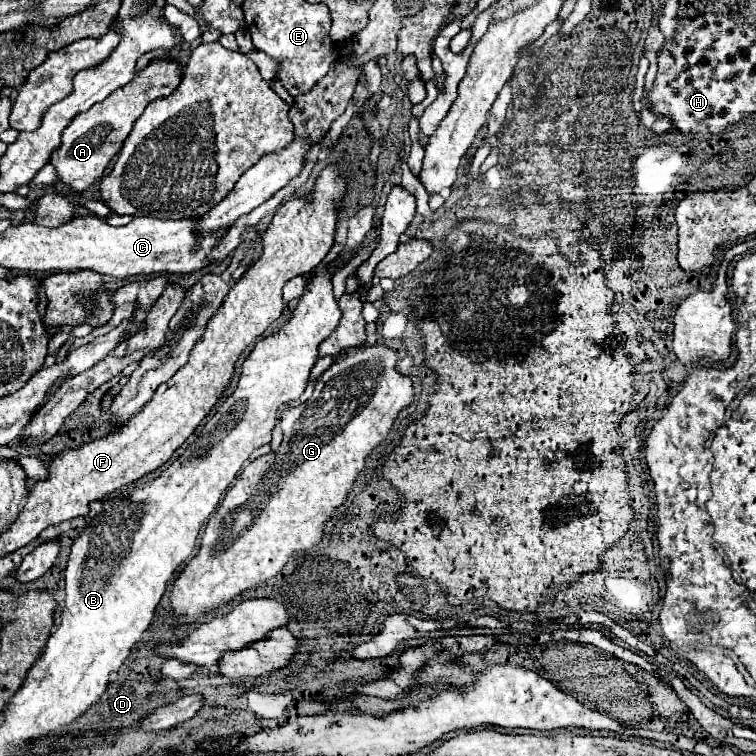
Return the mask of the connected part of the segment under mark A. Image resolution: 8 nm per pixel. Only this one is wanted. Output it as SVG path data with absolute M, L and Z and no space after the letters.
M152 59L148 67L136 71L134 79L110 93L102 103L92 105L88 111L78 113L62 133L62 143L52 153L50 165L56 169L58 179L74 191L88 189L94 181L104 175L104 169L112 157L122 149L134 121L142 115L144 107L158 97L166 97L180 83L180 67L168 59Z

